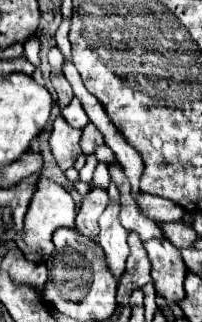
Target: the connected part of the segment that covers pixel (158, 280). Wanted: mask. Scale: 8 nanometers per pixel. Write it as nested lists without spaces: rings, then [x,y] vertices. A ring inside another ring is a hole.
[[[166,237],[144,241],[144,249],[148,251],[152,263],[152,279],[156,291],[168,301],[178,303],[184,297],[184,275],[186,265],[180,257],[180,249],[174,247]]]

